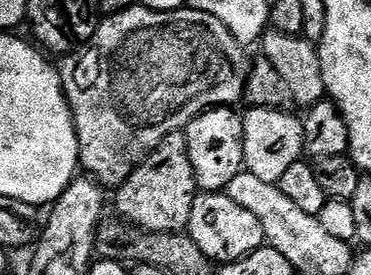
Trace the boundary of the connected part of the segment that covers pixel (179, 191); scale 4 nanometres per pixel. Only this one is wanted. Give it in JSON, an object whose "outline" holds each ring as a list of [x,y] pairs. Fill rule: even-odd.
{"outline":[[[173,132],[145,159],[126,184],[116,189],[116,215],[124,223],[144,232],[185,232],[189,227],[191,206],[198,195],[187,142],[181,132]]]}

